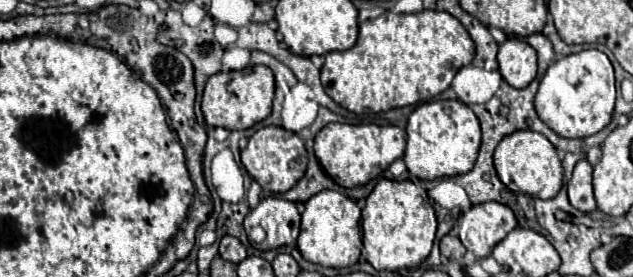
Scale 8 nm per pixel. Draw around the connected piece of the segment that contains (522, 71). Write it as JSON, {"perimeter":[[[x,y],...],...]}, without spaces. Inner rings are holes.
{"perimeter":[[[506,39],[498,49],[500,75],[512,87],[528,87],[536,77],[536,51],[520,39]]]}

